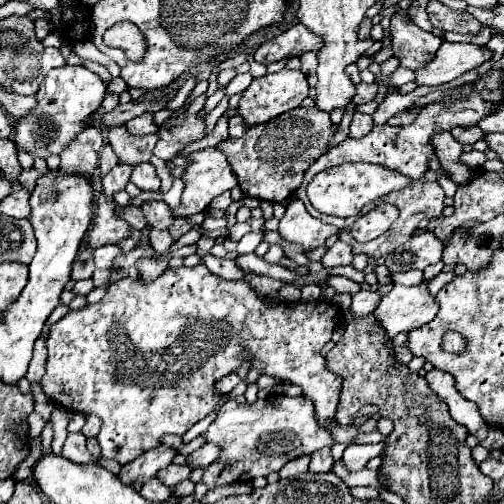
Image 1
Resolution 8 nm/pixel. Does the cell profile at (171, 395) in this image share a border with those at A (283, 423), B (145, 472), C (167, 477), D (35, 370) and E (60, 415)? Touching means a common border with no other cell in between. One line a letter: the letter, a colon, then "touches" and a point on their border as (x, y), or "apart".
A: touches (315, 411)
B: touches (141, 453)
C: apart
D: touches (46, 358)
E: touches (63, 406)

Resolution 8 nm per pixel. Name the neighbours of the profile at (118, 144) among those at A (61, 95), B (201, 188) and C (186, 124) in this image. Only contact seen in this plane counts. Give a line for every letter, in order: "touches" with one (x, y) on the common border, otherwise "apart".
A: apart
B: apart
C: touches (154, 144)

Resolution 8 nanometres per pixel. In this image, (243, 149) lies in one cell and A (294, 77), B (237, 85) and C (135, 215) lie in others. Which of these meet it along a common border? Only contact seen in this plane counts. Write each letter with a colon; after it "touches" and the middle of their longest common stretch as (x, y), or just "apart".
A: touches (275, 117)
B: apart
C: apart

